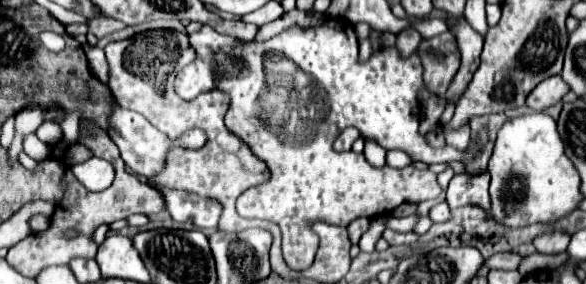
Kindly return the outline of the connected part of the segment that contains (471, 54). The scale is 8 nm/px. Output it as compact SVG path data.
M465 19L455 21L453 31L461 51L461 67L451 81L451 87L445 93L445 105L459 101L459 95L463 93L463 89L467 89L473 71L479 67L479 55L483 49L483 37L477 31L473 31L471 25L465 23Z

